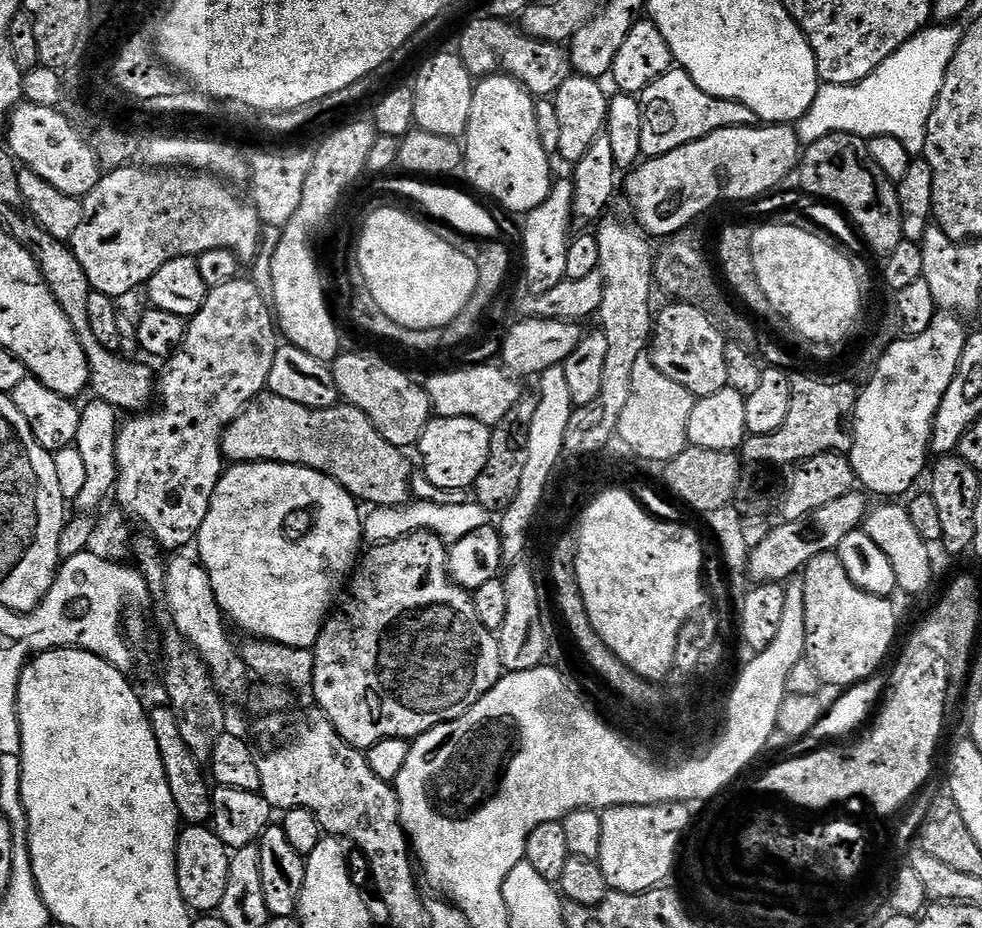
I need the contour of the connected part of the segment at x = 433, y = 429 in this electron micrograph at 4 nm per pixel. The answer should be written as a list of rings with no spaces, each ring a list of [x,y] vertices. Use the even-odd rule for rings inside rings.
[[[436,416],[428,421],[420,435],[418,451],[424,467],[422,475],[442,490],[471,489],[478,474],[482,474],[482,466],[486,466],[486,458],[490,458],[491,437],[492,428],[474,418]]]

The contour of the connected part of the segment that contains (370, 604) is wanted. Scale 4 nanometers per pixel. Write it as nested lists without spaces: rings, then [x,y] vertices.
[[[415,532],[406,538],[398,538],[394,542],[369,547],[363,553],[355,569],[354,578],[349,579],[346,585],[346,595],[325,620],[324,628],[320,631],[320,637],[316,639],[316,647],[312,649],[312,653],[314,654],[314,678],[310,692],[311,695],[316,695],[315,707],[324,711],[326,718],[330,718],[334,730],[338,730],[338,734],[346,743],[361,750],[372,748],[386,738],[398,738],[411,742],[434,726],[456,720],[462,714],[466,714],[470,706],[478,703],[500,681],[504,672],[497,633],[486,630],[486,626],[482,626],[478,618],[478,610],[474,610],[469,589],[459,588],[449,576],[448,548],[444,541],[439,540],[432,532]]]

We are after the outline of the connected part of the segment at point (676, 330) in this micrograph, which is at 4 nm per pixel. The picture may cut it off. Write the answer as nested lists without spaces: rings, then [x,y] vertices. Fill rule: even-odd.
[[[672,302],[655,313],[654,335],[650,341],[650,355],[654,366],[690,390],[697,398],[718,394],[728,387],[726,378],[726,337],[716,323],[702,310],[689,304]]]

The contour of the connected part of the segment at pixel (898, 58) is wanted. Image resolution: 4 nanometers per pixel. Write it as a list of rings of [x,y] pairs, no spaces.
[[[929,26],[922,29],[917,36],[910,38],[910,42],[890,54],[890,58],[886,58],[886,62],[882,62],[882,66],[878,66],[865,80],[856,84],[821,83],[814,102],[810,102],[810,110],[806,110],[804,117],[794,125],[801,145],[818,142],[818,138],[826,138],[830,132],[865,138],[889,136],[898,138],[911,156],[919,157],[926,146],[930,114],[962,35],[956,26],[936,27],[940,28]]]

